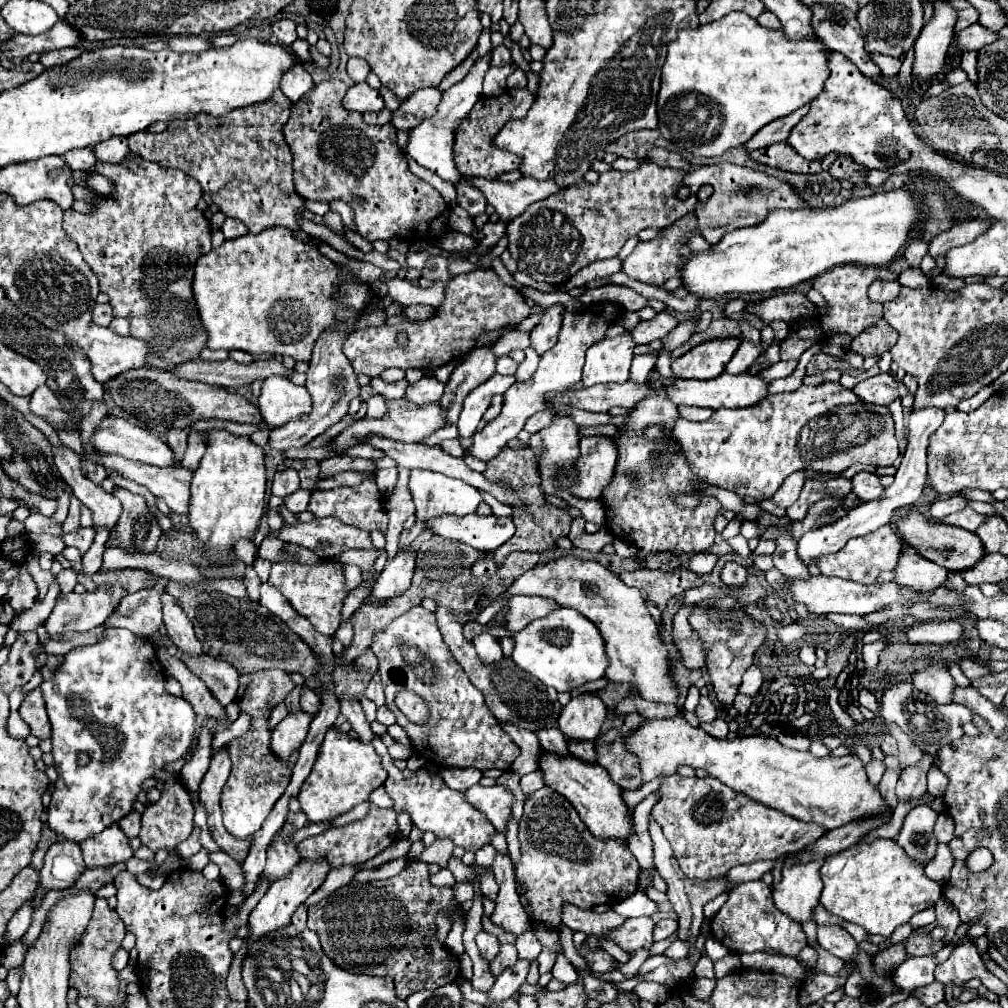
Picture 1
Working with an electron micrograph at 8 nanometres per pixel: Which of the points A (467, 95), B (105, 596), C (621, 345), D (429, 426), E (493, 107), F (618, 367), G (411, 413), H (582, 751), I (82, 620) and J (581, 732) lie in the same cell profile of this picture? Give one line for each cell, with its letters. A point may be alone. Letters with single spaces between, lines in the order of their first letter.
A
B I
C F
D G
E
H
J

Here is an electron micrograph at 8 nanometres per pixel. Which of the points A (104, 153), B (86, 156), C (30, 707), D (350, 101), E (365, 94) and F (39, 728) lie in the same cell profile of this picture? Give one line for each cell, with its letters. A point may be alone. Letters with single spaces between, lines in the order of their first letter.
A
B
C F
D E

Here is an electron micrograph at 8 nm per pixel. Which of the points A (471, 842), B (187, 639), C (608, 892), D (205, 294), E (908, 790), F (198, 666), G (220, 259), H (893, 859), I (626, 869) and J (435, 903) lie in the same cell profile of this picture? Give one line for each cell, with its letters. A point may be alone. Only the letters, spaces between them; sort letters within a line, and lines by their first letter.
A
B
C I
D G
E
F
H
J

